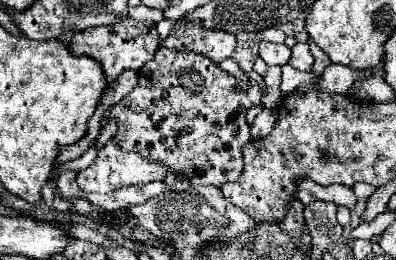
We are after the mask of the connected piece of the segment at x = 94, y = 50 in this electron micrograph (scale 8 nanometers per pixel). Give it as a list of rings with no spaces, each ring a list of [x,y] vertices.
[[[122,17],[116,25],[106,25],[106,27],[100,25],[100,27],[78,31],[74,35],[74,39],[70,41],[70,51],[74,55],[96,57],[102,63],[102,67],[104,67],[106,81],[110,83],[124,69],[138,71],[146,61],[150,61],[156,55],[158,43],[160,43],[160,33],[158,31],[150,31],[150,27],[146,23],[136,21],[132,17]]]

